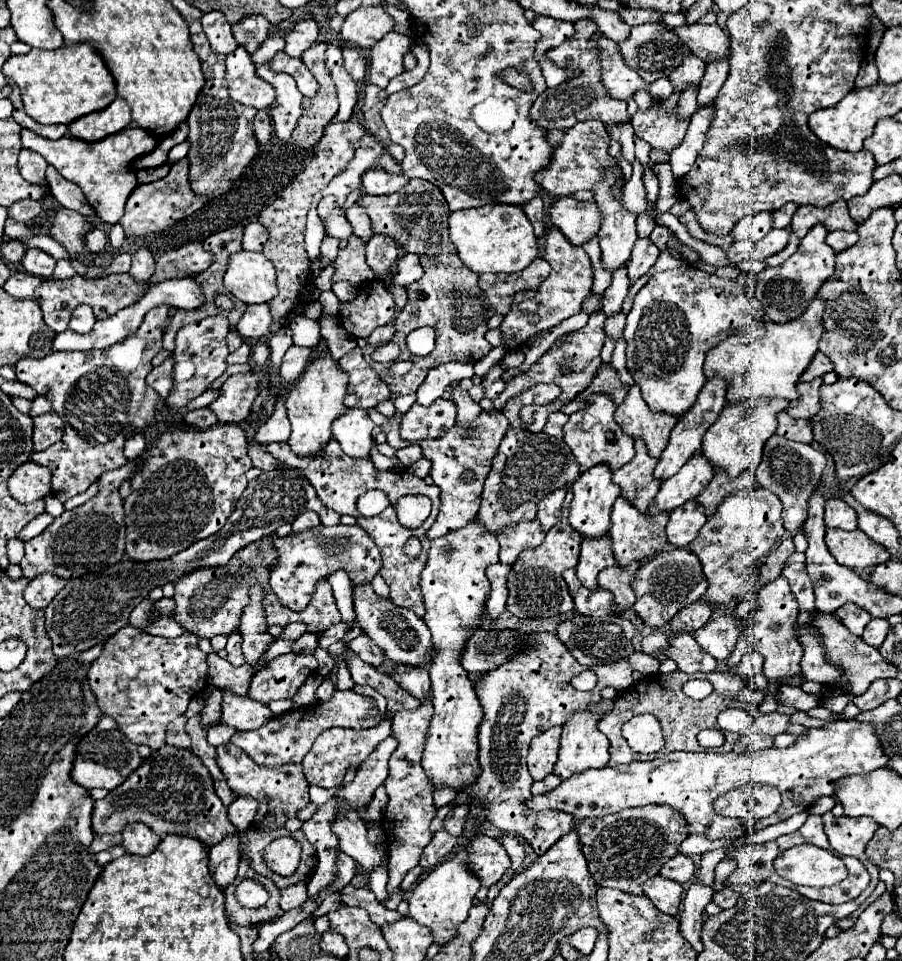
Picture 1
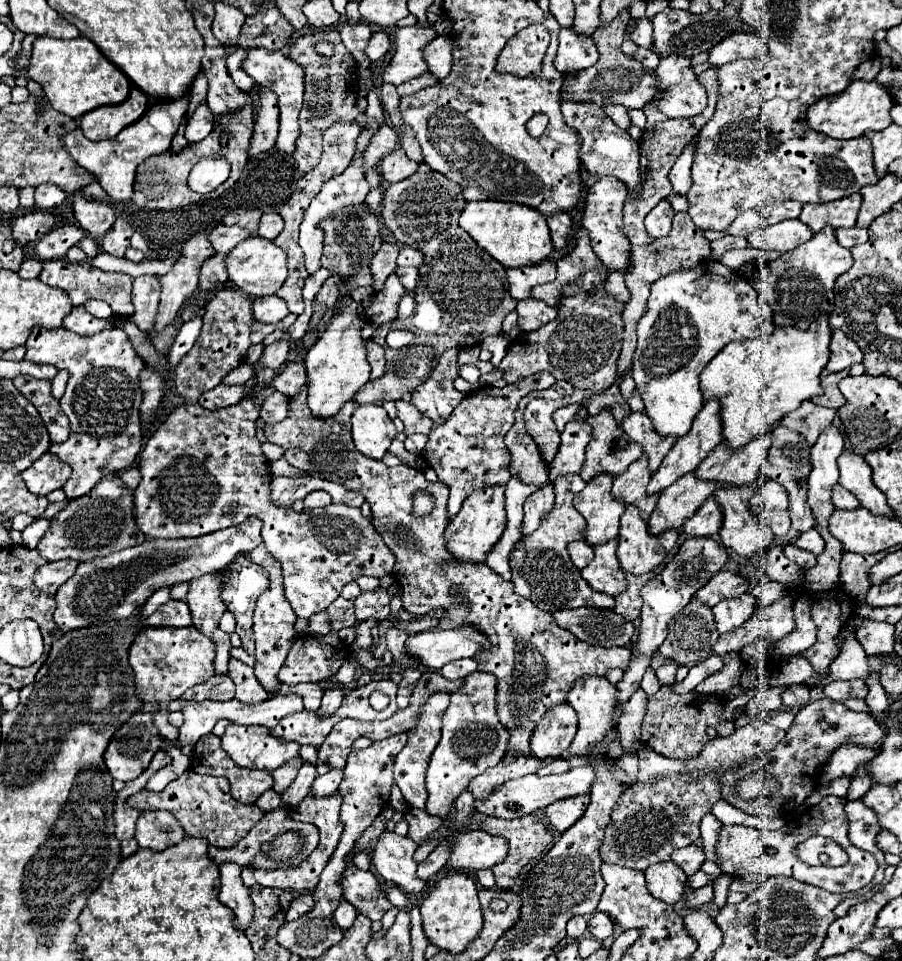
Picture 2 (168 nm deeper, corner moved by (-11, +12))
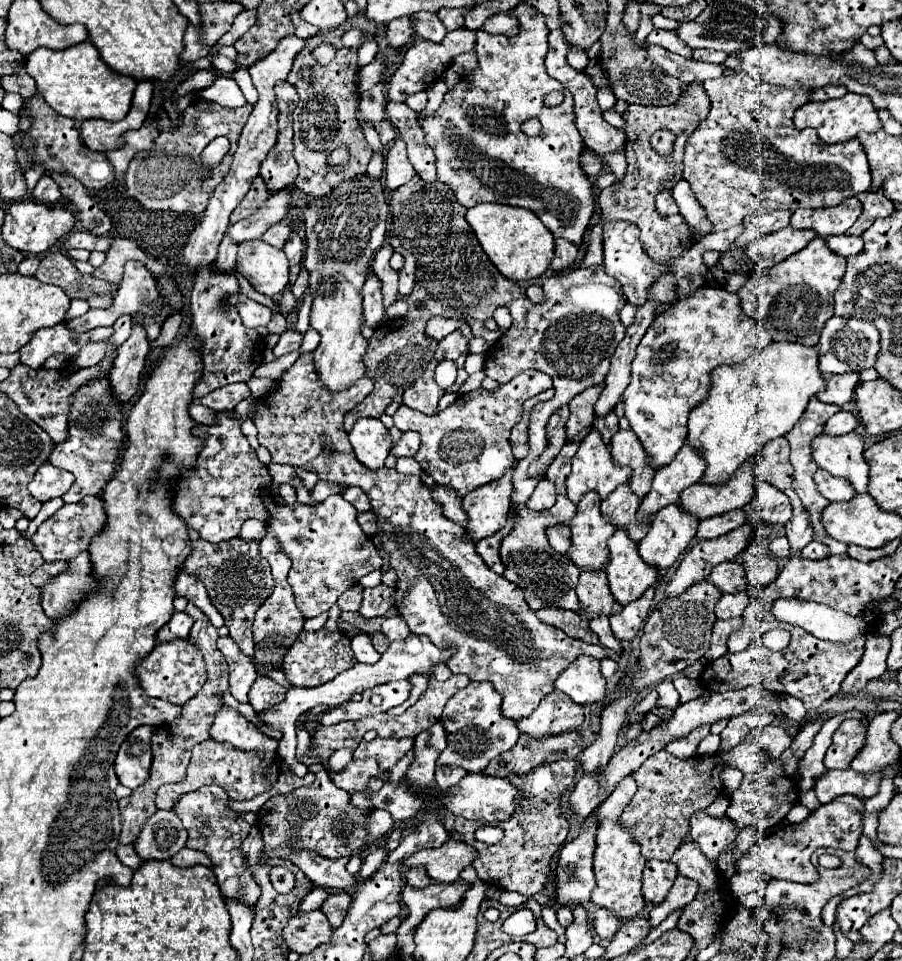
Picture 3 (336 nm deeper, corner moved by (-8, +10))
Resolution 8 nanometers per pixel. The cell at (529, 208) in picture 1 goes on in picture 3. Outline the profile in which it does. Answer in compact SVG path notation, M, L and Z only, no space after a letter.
M556 238L556 254L554 254L554 260L552 260L552 270L568 268L576 260L576 254L578 254L576 244L570 244L564 238Z

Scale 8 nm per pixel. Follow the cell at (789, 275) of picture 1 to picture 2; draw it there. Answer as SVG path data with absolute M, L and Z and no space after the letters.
M825 226L809 242L759 268L753 276L753 288L757 290L759 298L773 310L775 326L797 326L807 330L811 322L819 318L819 314L833 312L835 280L847 272L851 264L851 252L837 242L835 230Z

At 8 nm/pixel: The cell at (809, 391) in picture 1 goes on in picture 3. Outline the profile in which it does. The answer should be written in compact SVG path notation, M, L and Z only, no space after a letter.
M824 374L824 382L826 382L826 390L818 394L820 402L826 404L846 404L850 402L852 394L854 394L854 386L858 384L858 374Z

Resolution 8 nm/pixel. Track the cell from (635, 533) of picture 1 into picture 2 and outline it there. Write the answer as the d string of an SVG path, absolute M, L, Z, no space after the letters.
M627 506L621 516L621 532L617 548L621 570L635 576L657 570L665 562L667 554L673 550L675 542L677 542L675 530L651 536L647 532L647 524L639 516L639 510L635 506Z

